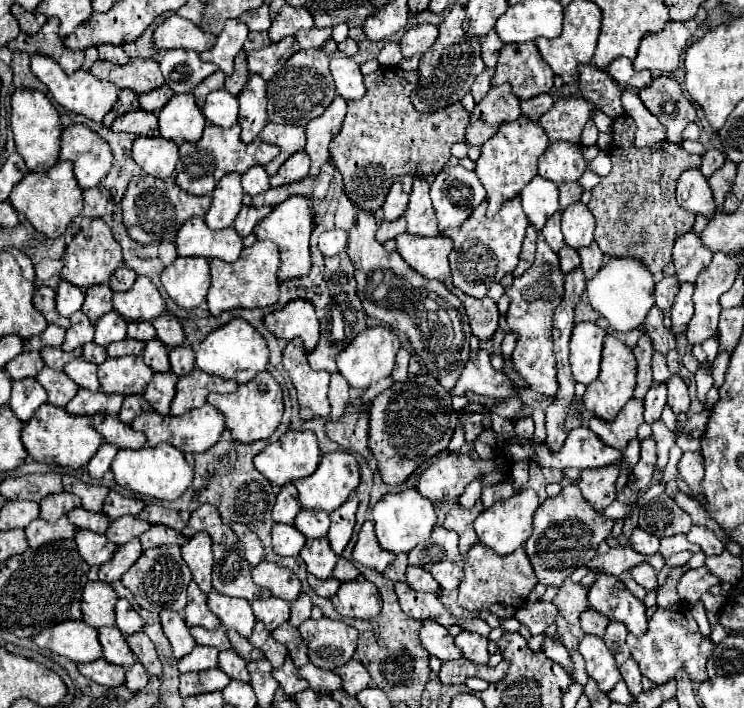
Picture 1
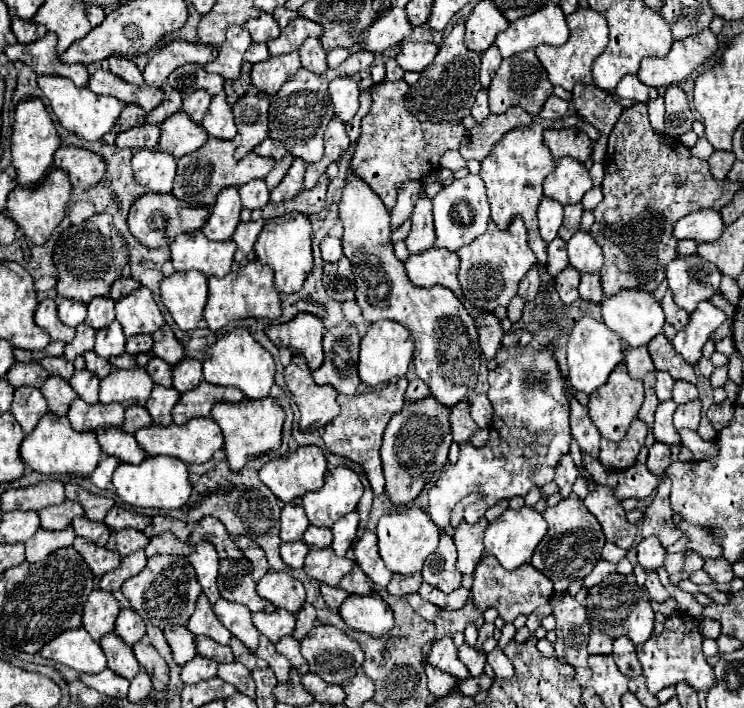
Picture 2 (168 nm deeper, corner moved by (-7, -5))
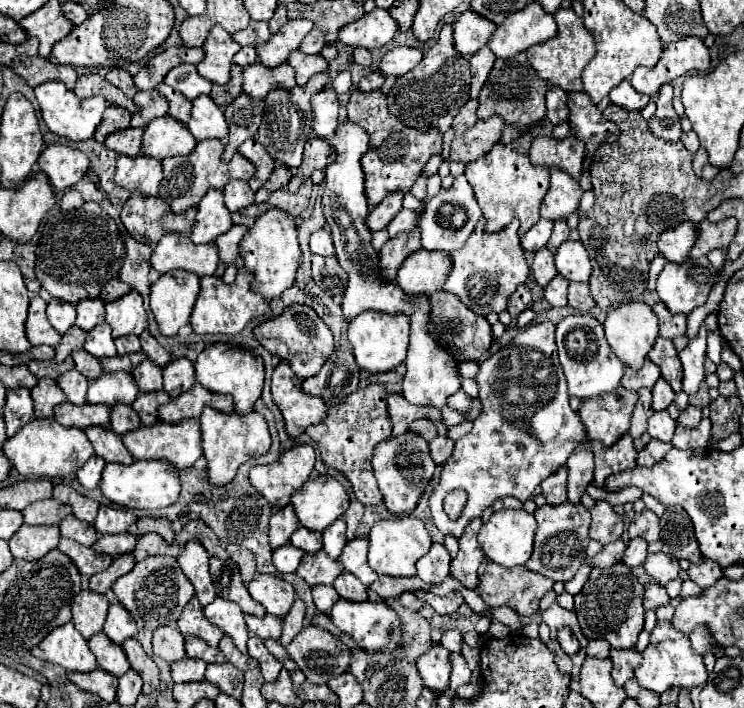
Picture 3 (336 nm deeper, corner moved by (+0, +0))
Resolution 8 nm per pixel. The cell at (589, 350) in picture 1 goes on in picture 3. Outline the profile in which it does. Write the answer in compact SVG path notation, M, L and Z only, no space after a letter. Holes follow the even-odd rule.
M571 314L557 324L557 348L559 348L559 362L563 366L569 396L577 396L581 400L593 398L597 394L613 392L619 386L619 380L625 372L623 362L609 350L605 342L603 324L589 314Z

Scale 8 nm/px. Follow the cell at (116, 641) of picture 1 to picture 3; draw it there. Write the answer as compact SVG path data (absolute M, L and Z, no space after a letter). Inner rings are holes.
M103 632L95 634L89 640L89 648L97 658L97 668L101 668L113 676L123 676L131 668L121 646L115 646L113 642L109 642L109 638Z

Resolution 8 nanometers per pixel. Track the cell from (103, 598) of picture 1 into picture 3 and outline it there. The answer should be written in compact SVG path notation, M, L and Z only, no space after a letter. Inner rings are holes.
M83 590L73 600L73 624L81 632L85 640L89 640L93 634L101 632L105 616L107 616L107 598L101 594L95 594L91 590Z

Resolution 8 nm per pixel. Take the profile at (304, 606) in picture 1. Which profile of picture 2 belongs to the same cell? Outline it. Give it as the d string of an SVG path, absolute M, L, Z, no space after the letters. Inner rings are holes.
M304 603L300 613L296 615L296 629L294 629L294 637L300 641L308 635L308 631L314 627L314 621L316 621L316 611L310 603Z

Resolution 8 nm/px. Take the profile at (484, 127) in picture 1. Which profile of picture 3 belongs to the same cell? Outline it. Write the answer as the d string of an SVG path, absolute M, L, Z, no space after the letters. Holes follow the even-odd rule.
M491 116L487 120L477 120L475 126L465 130L465 134L455 136L451 142L451 160L453 162L473 162L479 156L485 156L493 144L501 138L503 120L499 116Z

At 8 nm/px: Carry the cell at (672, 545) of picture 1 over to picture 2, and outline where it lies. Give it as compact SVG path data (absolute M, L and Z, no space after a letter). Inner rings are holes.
M670 553L670 555L666 555L664 567L666 567L666 571L670 575L680 573L682 571L682 565L684 565L684 553Z

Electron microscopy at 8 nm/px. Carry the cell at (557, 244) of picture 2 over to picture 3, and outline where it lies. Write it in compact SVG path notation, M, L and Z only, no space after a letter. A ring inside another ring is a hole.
M541 248L541 250L535 254L531 272L533 272L535 282L537 282L541 288L545 288L545 286L549 284L549 280L557 274L555 262L553 262L553 254L547 252L547 248Z

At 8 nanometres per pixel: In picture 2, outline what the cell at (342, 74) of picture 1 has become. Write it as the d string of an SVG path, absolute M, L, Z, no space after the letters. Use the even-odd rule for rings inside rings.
M348 75L336 77L330 83L330 95L332 95L332 103L334 103L336 115L342 121L350 121L356 115L358 107L360 107L358 83L352 77L348 77Z

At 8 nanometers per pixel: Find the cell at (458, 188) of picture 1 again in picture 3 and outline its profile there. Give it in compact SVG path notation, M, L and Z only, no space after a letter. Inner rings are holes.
M457 176L453 180L453 186L449 190L441 190L437 196L433 196L425 212L421 216L421 246L425 250L443 250L443 252L453 252L459 250L469 234L475 230L475 224L481 220L481 208L475 200L473 188L465 180L465 176Z

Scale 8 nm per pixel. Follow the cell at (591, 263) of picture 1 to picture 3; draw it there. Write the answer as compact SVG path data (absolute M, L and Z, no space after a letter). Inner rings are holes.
M571 282L569 284L569 306L579 312L587 312L595 306L595 302L589 294L589 286L585 282Z

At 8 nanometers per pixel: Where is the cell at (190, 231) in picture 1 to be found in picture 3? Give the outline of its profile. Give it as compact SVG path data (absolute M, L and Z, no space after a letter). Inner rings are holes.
M165 234L161 242L155 244L151 254L151 268L159 274L171 270L187 270L201 276L213 276L219 264L219 254L215 244L195 246L189 242L187 234Z

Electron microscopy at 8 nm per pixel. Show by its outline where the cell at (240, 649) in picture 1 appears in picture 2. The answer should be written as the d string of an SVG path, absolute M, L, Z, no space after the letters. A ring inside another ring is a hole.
M232 637L232 639L230 639L230 647L232 647L232 651L234 651L234 657L236 657L240 663L244 663L250 671L256 669L256 663L258 663L256 655L254 655L252 651L248 651L248 647L244 647L244 643L240 643L240 639Z

